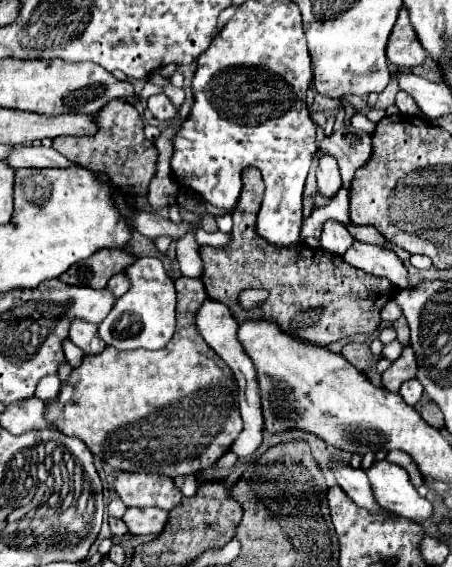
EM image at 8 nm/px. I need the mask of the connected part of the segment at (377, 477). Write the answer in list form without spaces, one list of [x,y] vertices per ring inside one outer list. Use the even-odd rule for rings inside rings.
[[[386,459],[374,461],[366,469],[366,475],[370,479],[376,505],[380,505],[382,511],[388,511],[414,523],[422,523],[432,517],[432,503],[418,495],[418,491],[408,479],[408,473],[400,465],[390,463]]]

